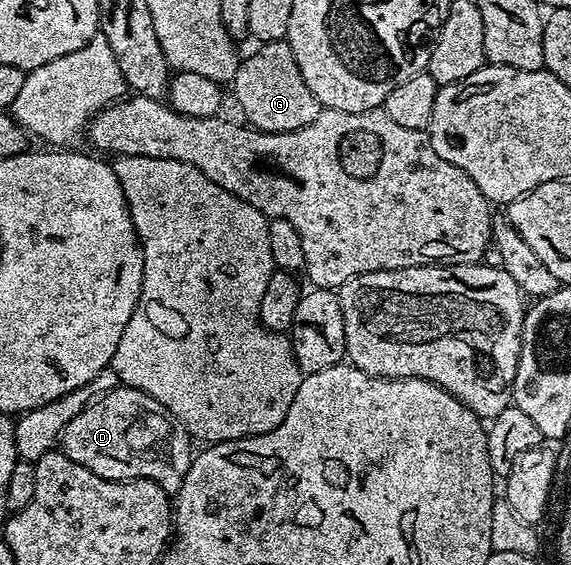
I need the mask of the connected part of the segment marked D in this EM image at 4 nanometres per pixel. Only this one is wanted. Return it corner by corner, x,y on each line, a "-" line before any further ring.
120,387
109,391
104,397
92,400
90,405
84,405
81,415
77,415
73,419
69,419
69,423
65,427
61,438
61,452
69,459
73,459
73,463
81,463
81,467
89,467
89,471
93,471
93,475
97,475
101,479
109,479
110,481
135,481
139,477
146,477
148,481
157,483
166,493
174,495
179,492
181,483
185,479
185,475
191,466
191,459
193,456
193,438
181,422
179,422
170,411
161,403
157,403
157,399
153,399
149,395
145,395
145,391
140,389
133,389
130,387

